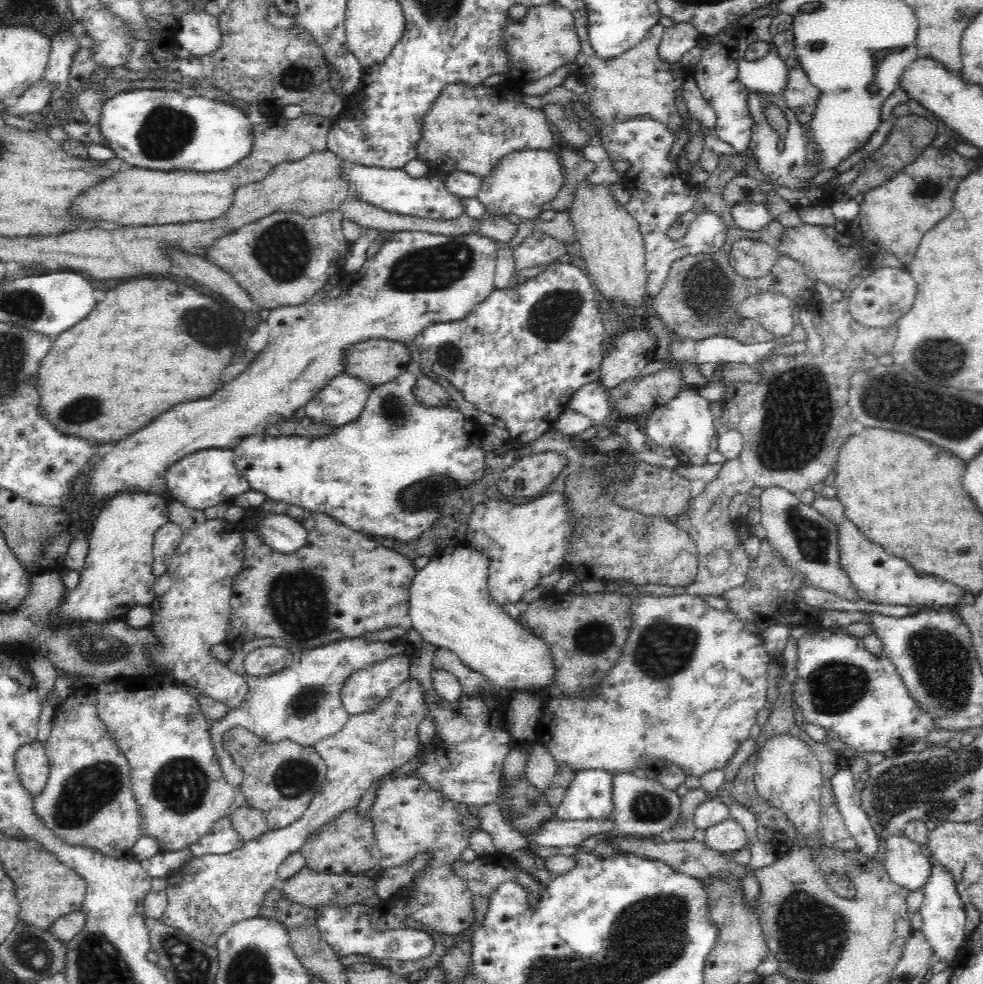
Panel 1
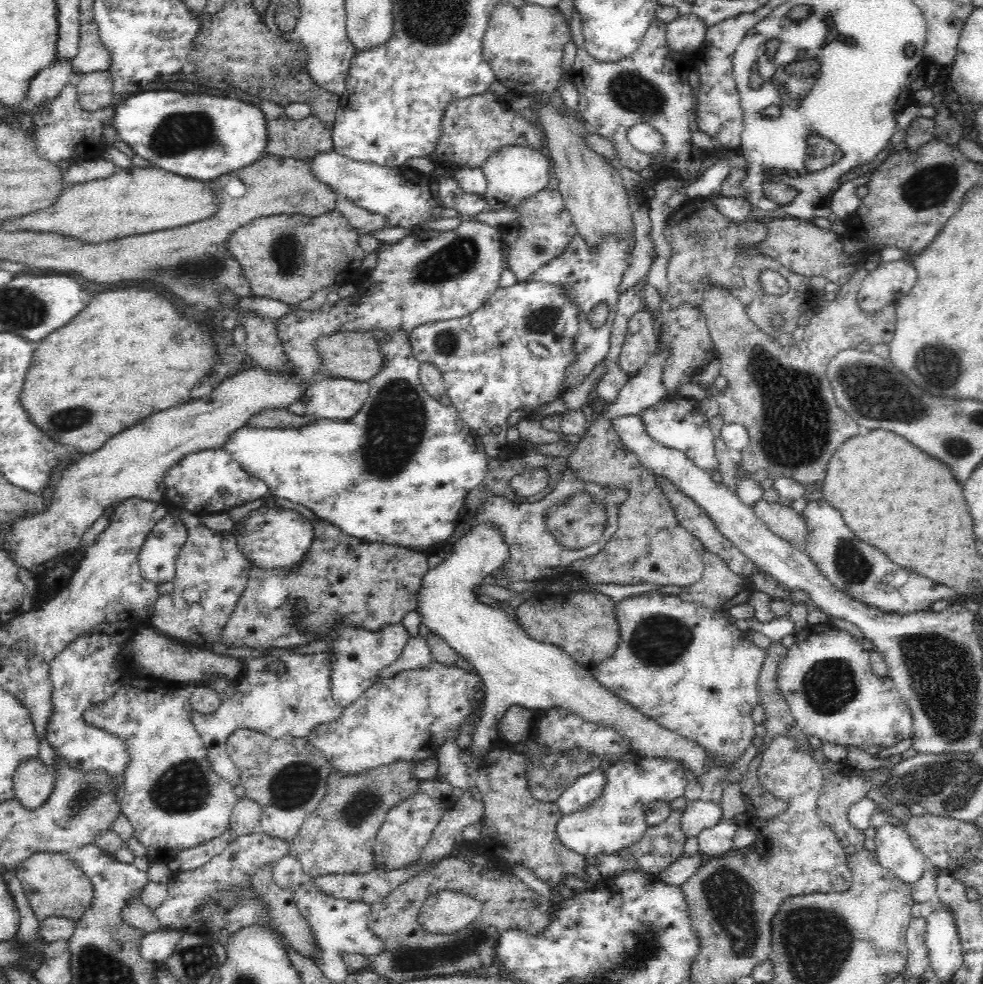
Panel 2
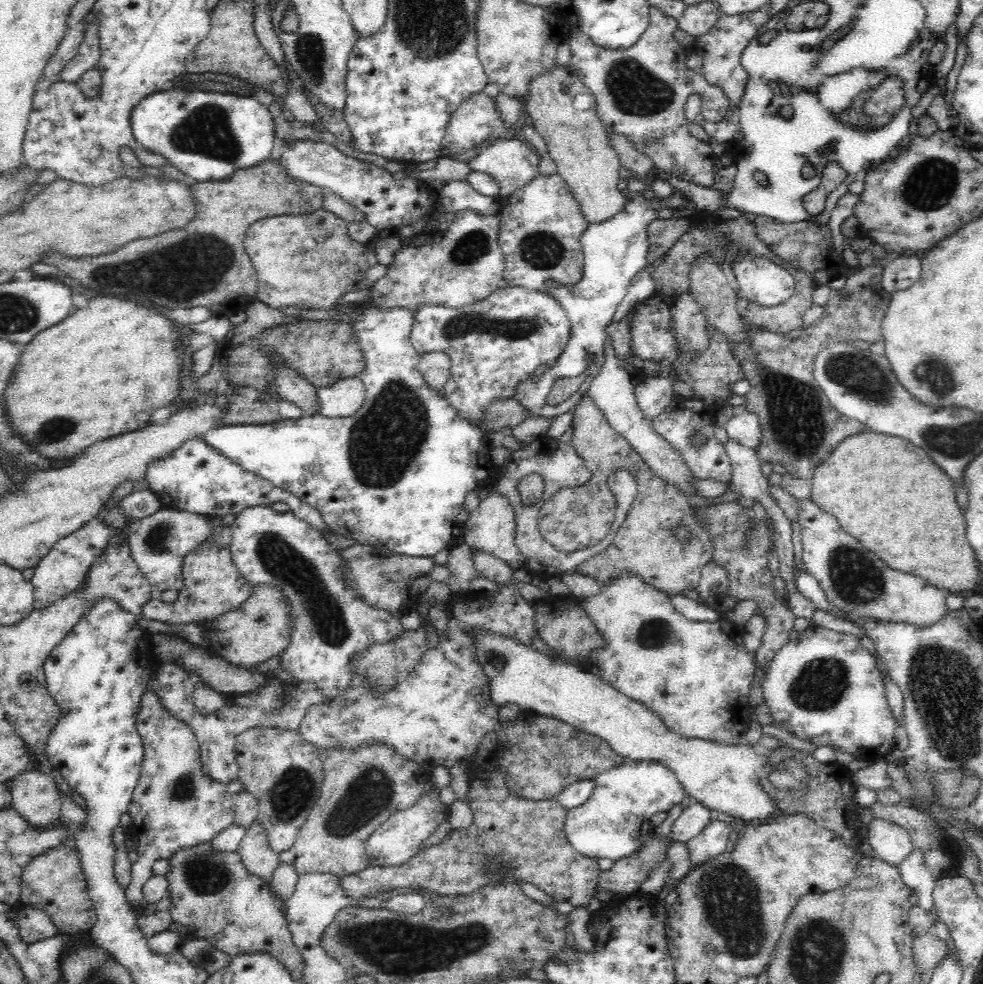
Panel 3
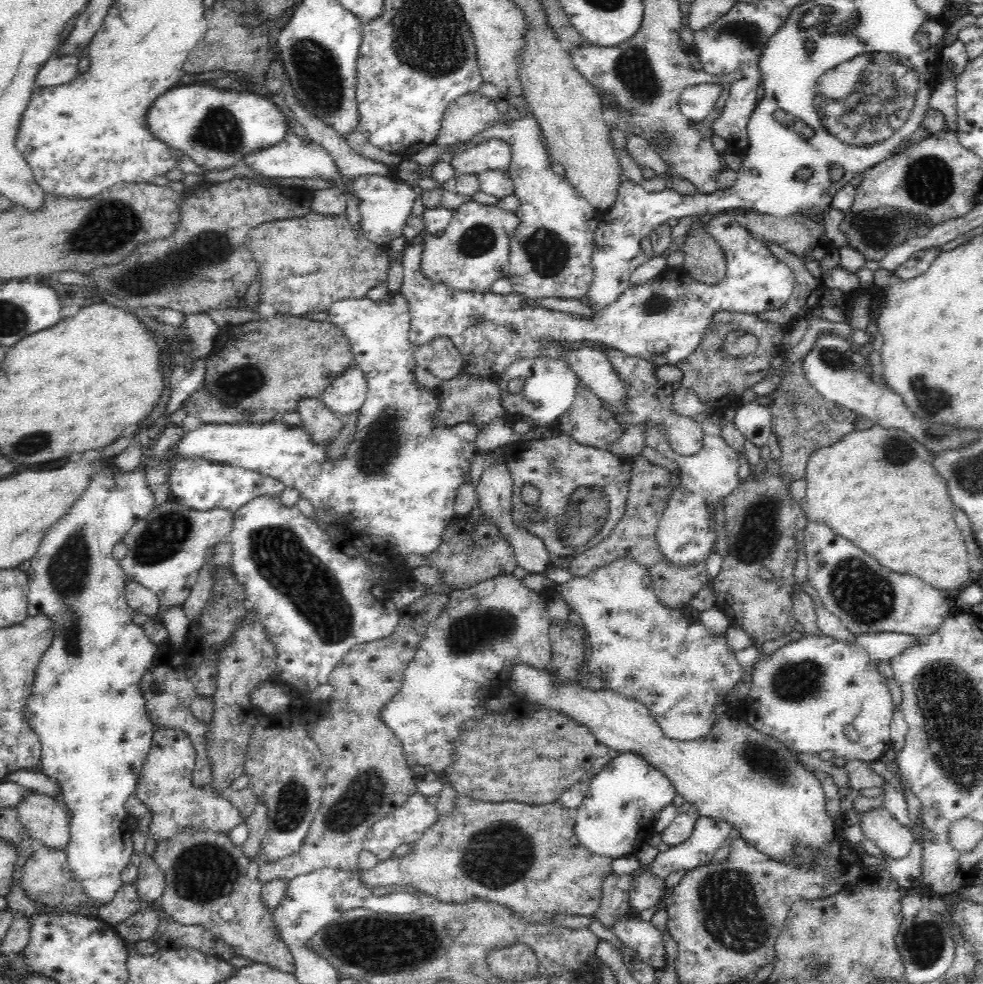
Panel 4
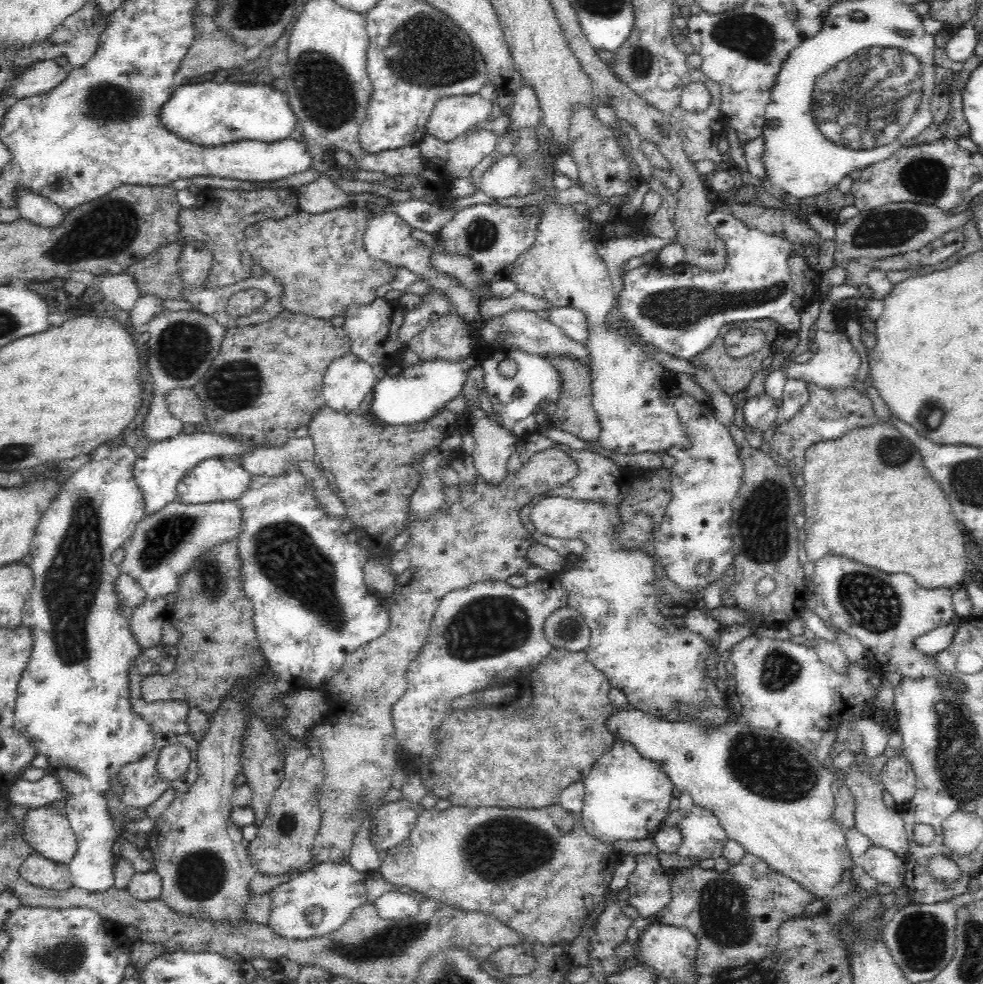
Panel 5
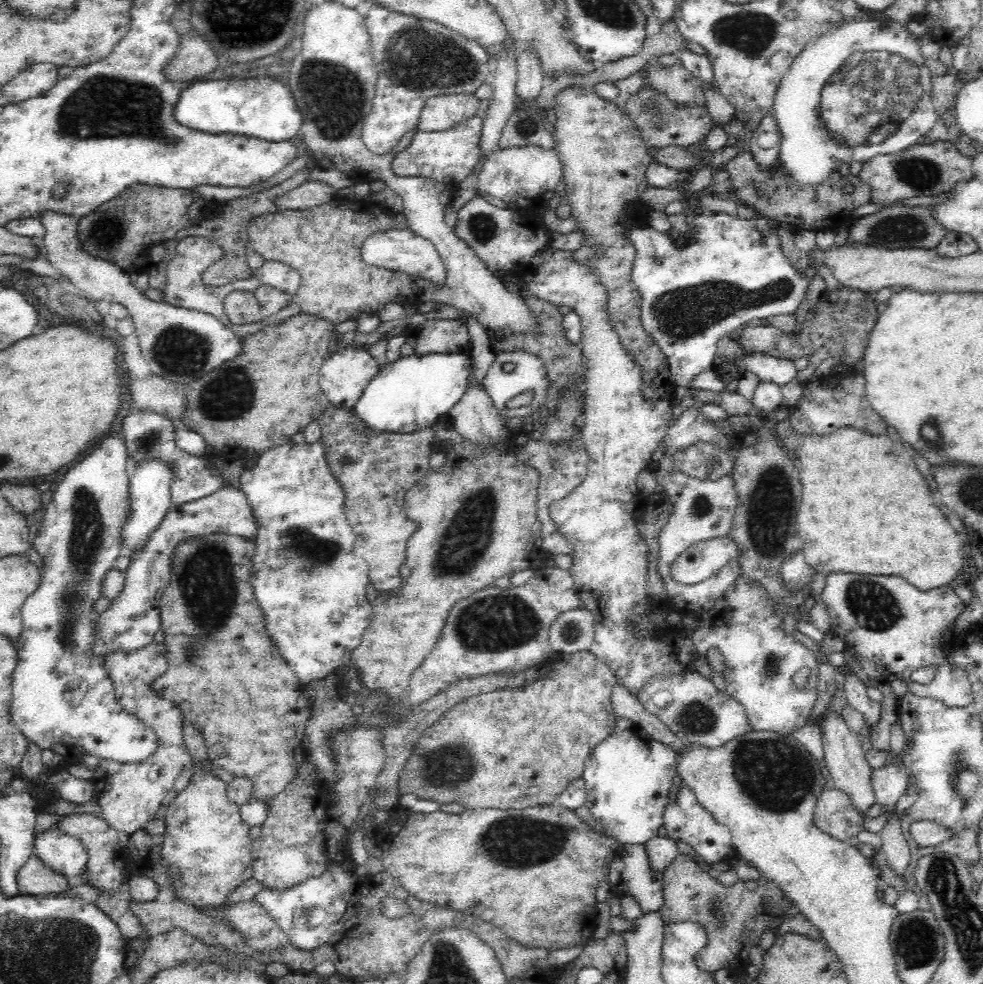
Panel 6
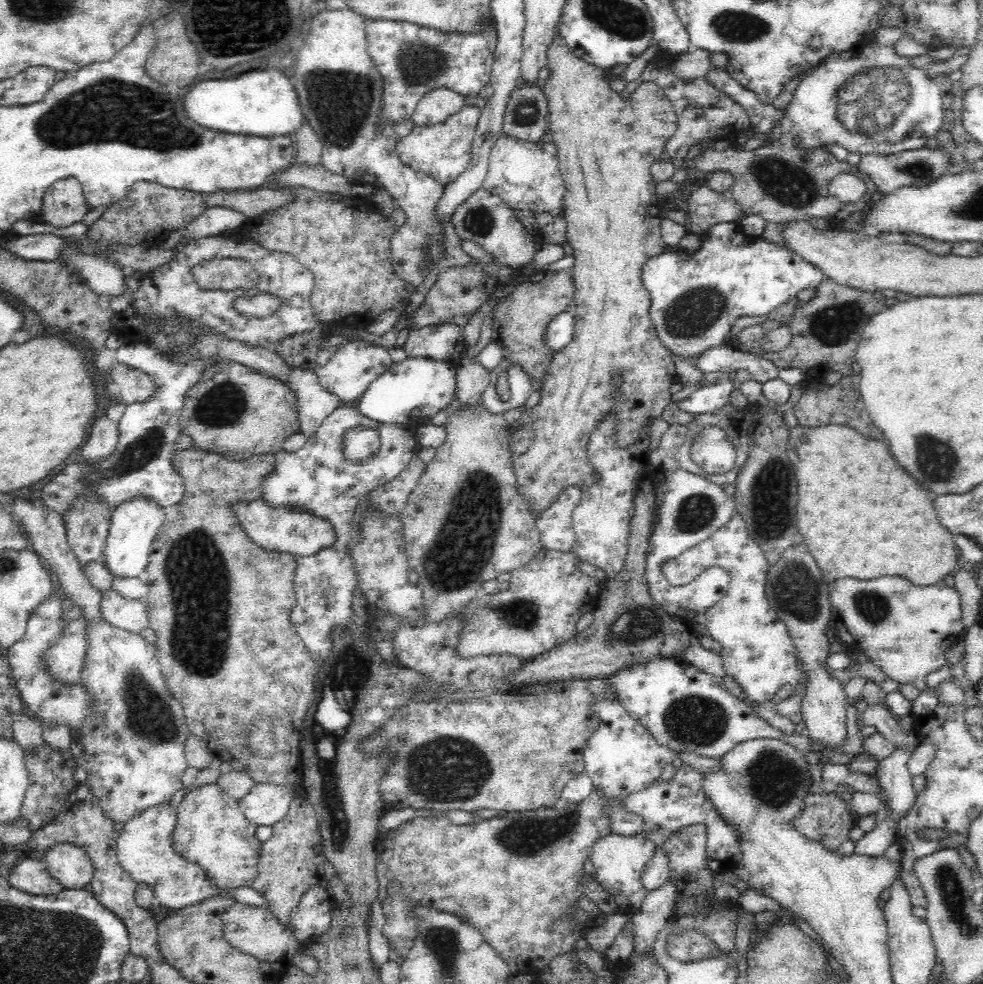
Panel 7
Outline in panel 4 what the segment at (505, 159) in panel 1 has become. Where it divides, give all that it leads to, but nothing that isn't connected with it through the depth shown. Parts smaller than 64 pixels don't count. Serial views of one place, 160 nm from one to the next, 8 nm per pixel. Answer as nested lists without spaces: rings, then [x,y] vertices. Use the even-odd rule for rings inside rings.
[[[486,139],[450,160],[457,175],[478,175],[490,170],[502,170],[508,173],[511,158],[511,148],[506,141]]]

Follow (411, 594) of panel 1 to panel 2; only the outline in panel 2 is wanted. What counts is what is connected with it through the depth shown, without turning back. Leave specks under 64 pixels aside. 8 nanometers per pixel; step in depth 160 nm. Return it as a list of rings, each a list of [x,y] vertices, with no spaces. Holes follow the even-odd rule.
[[[480,523],[478,528],[468,529],[456,537],[450,544],[450,551],[446,558],[436,568],[428,570],[428,573],[423,577],[418,602],[416,602],[416,612],[420,618],[420,624],[426,626],[430,633],[434,633],[450,645],[458,655],[474,667],[476,673],[481,677],[483,692],[485,693],[484,706],[482,718],[474,730],[471,754],[487,754],[490,751],[492,740],[496,740],[498,736],[498,722],[507,712],[509,706],[517,704],[536,710],[546,710],[559,706],[560,709],[565,709],[568,713],[584,719],[586,723],[604,723],[604,725],[618,730],[622,737],[630,740],[634,752],[638,752],[640,756],[660,756],[660,758],[667,758],[667,760],[675,760],[675,762],[682,764],[687,775],[700,778],[700,774],[703,774],[704,762],[707,761],[707,754],[704,753],[704,749],[698,743],[659,726],[652,719],[645,718],[632,705],[623,702],[615,694],[605,690],[597,682],[594,674],[573,662],[561,648],[530,638],[519,627],[517,621],[508,617],[504,610],[478,601],[478,595],[474,593],[474,588],[484,584],[486,576],[489,576],[490,572],[496,570],[498,566],[504,565],[506,560],[508,560],[508,545],[504,543],[499,530],[496,529],[496,526],[488,525],[488,523]]]

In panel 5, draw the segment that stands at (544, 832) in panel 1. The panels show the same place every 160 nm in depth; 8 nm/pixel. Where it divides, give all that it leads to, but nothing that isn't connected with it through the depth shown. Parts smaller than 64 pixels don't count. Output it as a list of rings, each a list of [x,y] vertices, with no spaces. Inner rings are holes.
[[[616,739],[612,748],[601,755],[593,764],[588,775],[583,780],[585,798],[580,812],[583,828],[589,835],[600,843],[608,843],[614,846],[618,840],[644,840],[652,838],[656,833],[658,824],[666,817],[666,810],[673,800],[673,784],[668,775],[660,771],[656,761],[642,757],[632,743]]]

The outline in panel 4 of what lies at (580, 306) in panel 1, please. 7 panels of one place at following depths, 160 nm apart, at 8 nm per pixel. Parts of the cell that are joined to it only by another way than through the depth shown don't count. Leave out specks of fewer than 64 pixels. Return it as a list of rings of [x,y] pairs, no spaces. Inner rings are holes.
[[[436,208],[424,212],[424,231],[411,240],[411,247],[406,250],[403,257],[403,282],[400,287],[400,294],[408,301],[411,327],[409,330],[409,341],[414,345],[423,345],[436,337],[448,337],[452,345],[456,346],[460,357],[462,357],[462,370],[460,375],[466,375],[468,379],[472,377],[478,379],[492,379],[496,381],[503,372],[516,359],[542,359],[544,357],[544,342],[580,342],[580,340],[590,340],[590,342],[604,342],[605,346],[610,346],[627,355],[636,358],[646,359],[649,363],[660,365],[675,365],[680,360],[684,360],[699,345],[700,338],[706,332],[706,326],[711,322],[712,316],[718,311],[730,311],[743,314],[764,314],[765,311],[776,311],[784,307],[786,301],[791,297],[796,284],[796,277],[793,272],[780,259],[773,256],[768,242],[755,239],[749,230],[743,228],[738,222],[726,213],[721,213],[708,222],[704,227],[709,233],[715,234],[718,244],[723,250],[724,260],[726,260],[726,274],[718,285],[706,285],[692,279],[682,268],[680,271],[665,269],[658,278],[652,279],[646,284],[634,287],[629,285],[612,306],[606,310],[597,312],[592,320],[582,320],[578,316],[573,316],[566,312],[554,312],[540,306],[535,299],[523,297],[515,291],[507,295],[496,294],[495,292],[477,293],[472,291],[456,291],[448,289],[444,283],[435,283],[424,277],[420,273],[420,254],[423,252],[423,236],[433,235],[442,232],[449,224],[453,216],[452,210]]]

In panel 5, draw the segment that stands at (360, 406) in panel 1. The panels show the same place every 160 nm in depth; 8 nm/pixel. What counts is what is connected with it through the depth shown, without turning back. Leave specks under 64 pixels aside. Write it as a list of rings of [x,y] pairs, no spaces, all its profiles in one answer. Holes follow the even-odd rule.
[[[350,352],[343,357],[334,359],[324,371],[322,394],[325,404],[336,412],[356,412],[364,400],[364,396],[371,392],[377,383],[375,371],[376,369],[372,368],[370,363],[362,361]]]

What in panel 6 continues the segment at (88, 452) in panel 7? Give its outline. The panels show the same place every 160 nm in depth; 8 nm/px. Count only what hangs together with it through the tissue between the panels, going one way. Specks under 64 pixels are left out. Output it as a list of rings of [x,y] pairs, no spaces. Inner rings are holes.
[[[108,434],[108,438],[102,438],[97,444],[97,448],[86,456],[84,460],[76,463],[72,467],[64,480],[58,484],[58,488],[54,488],[54,494],[50,498],[48,504],[44,504],[45,510],[41,520],[40,527],[37,530],[37,535],[33,539],[31,548],[36,550],[41,557],[40,570],[40,584],[36,588],[35,592],[26,597],[24,604],[20,610],[22,617],[23,630],[20,632],[20,637],[15,640],[15,647],[18,650],[18,662],[16,670],[13,674],[12,680],[12,704],[11,704],[11,718],[20,733],[22,733],[30,743],[34,743],[40,747],[40,750],[51,750],[56,754],[60,754],[63,758],[62,768],[68,770],[72,765],[81,765],[84,755],[96,756],[98,760],[106,759],[122,764],[139,763],[146,760],[149,756],[152,756],[159,745],[159,740],[150,729],[150,727],[144,725],[140,719],[126,713],[123,706],[118,702],[116,697],[116,687],[112,683],[112,679],[108,677],[106,673],[106,655],[94,655],[92,647],[95,645],[97,639],[97,620],[99,613],[94,611],[94,603],[100,596],[101,584],[103,583],[105,574],[113,569],[113,564],[120,554],[121,540],[121,528],[124,526],[124,522],[127,521],[128,514],[131,513],[131,496],[129,496],[129,478],[126,473],[126,459],[127,459],[127,448],[125,441],[122,437],[114,437]]]

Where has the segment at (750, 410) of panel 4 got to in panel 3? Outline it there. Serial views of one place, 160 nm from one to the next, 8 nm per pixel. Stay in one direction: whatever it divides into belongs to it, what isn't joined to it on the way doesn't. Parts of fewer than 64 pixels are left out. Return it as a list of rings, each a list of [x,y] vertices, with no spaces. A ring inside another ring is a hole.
[[[743,411],[740,415],[734,415],[724,425],[728,438],[739,445],[754,449],[760,445],[760,421],[756,415]]]

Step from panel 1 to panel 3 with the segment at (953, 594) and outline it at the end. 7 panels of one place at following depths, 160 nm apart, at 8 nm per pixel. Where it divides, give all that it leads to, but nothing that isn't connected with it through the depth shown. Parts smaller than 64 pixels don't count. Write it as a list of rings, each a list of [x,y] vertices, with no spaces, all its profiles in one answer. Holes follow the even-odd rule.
[[[811,498],[799,501],[799,521],[802,528],[802,562],[807,571],[819,582],[825,598],[833,610],[833,616],[843,618],[844,614],[867,616],[881,622],[906,622],[916,626],[930,626],[938,622],[948,611],[945,605],[949,590],[936,588],[922,578],[902,574],[898,570],[888,568],[876,554],[864,548],[856,538],[844,534],[836,518],[822,510]]]

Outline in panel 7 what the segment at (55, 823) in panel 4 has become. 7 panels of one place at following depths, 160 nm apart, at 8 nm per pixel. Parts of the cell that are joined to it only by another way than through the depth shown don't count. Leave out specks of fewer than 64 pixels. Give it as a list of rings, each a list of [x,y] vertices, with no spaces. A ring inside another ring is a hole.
[[[56,842],[39,855],[48,872],[64,889],[83,889],[94,872],[89,854],[71,842]]]

